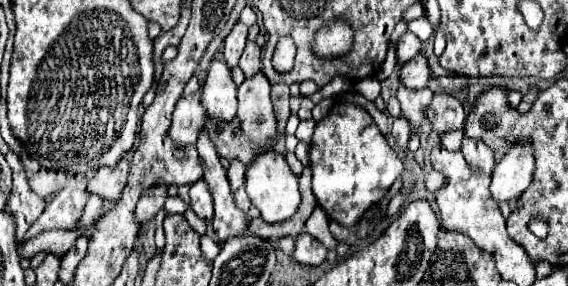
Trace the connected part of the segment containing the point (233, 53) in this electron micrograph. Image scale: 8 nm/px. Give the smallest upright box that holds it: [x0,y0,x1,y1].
[223,21,247,69]

